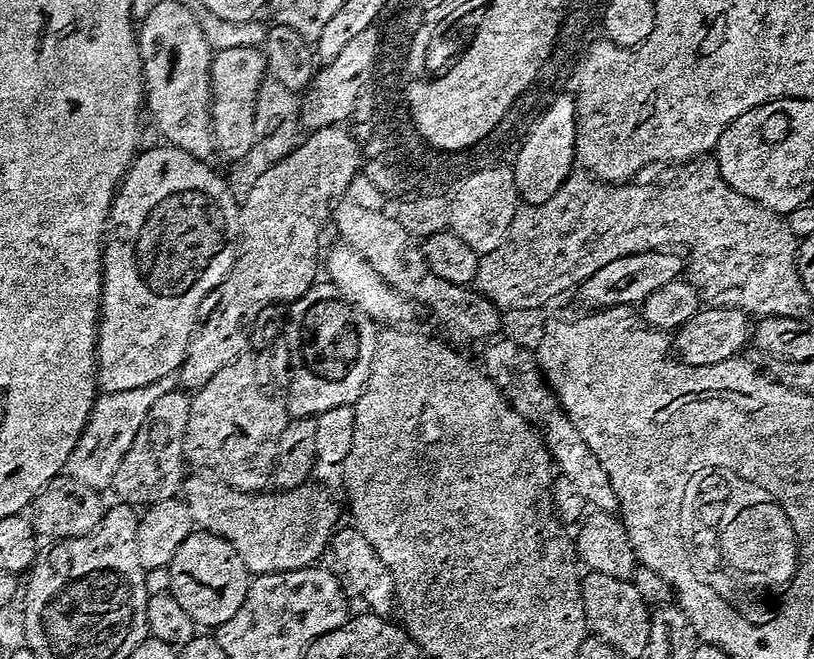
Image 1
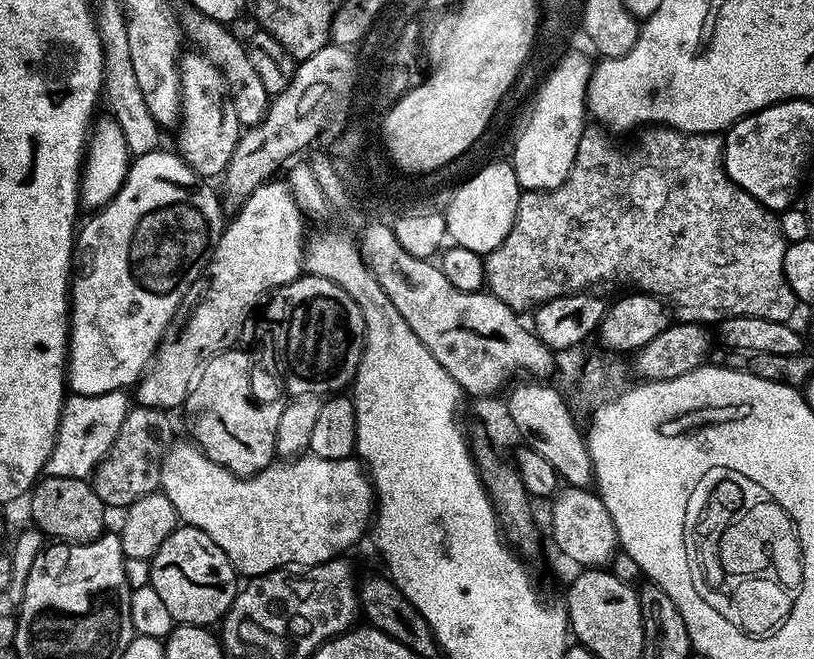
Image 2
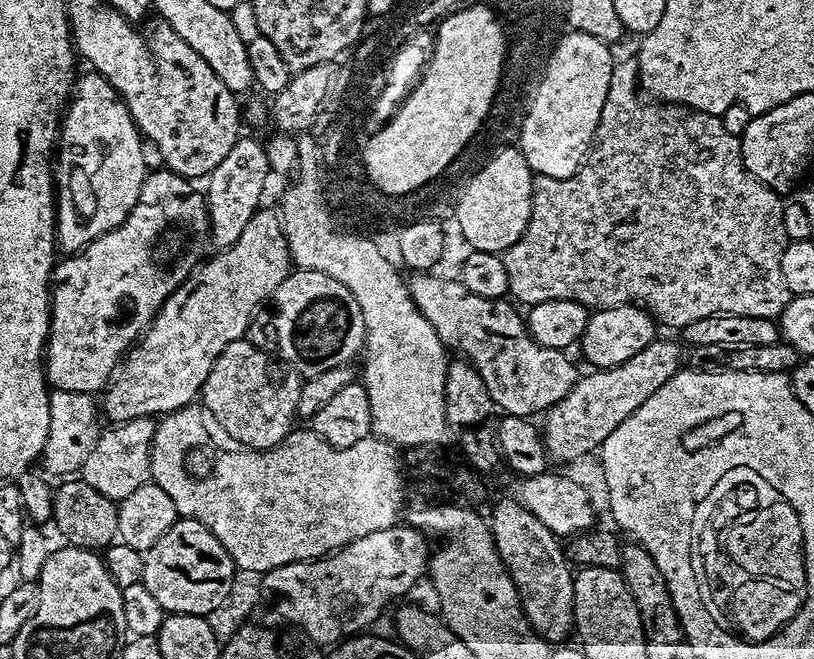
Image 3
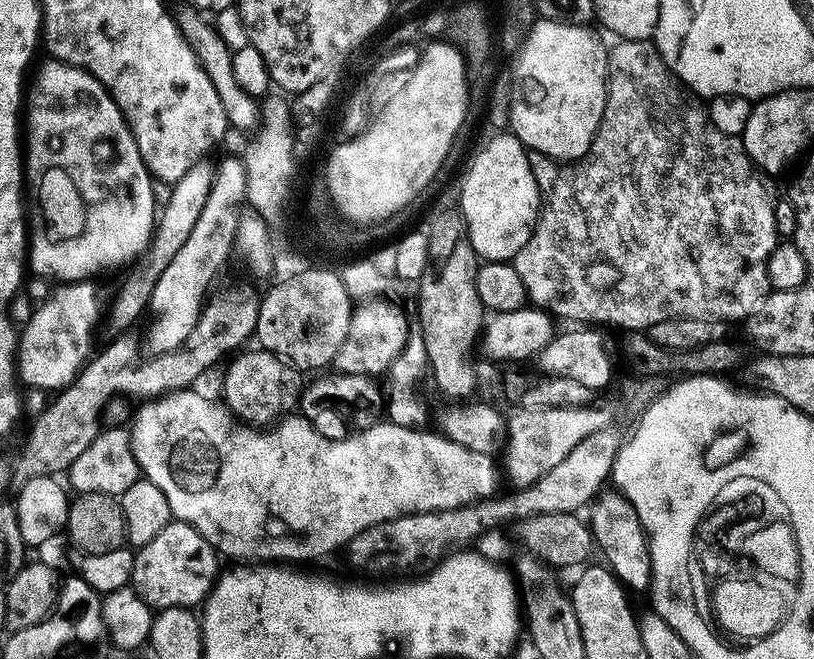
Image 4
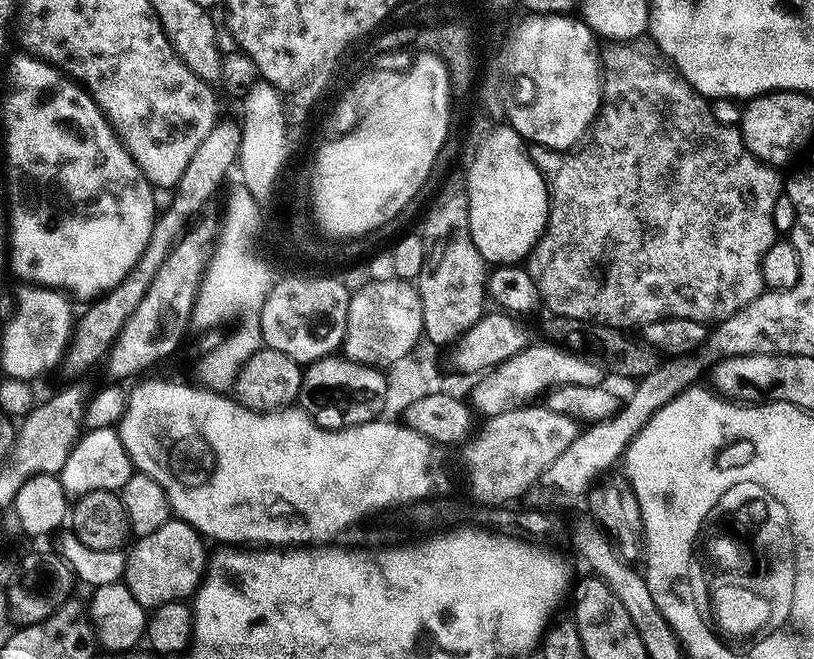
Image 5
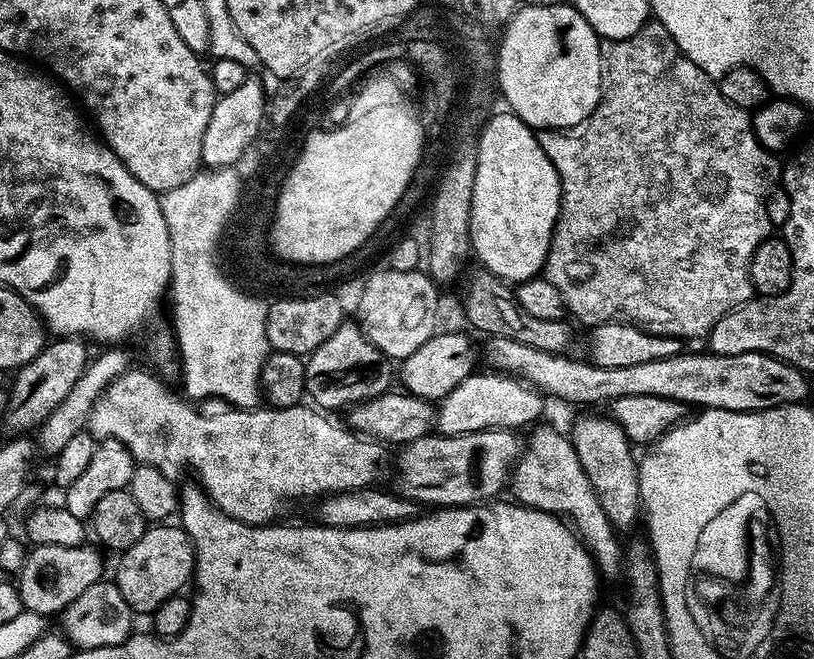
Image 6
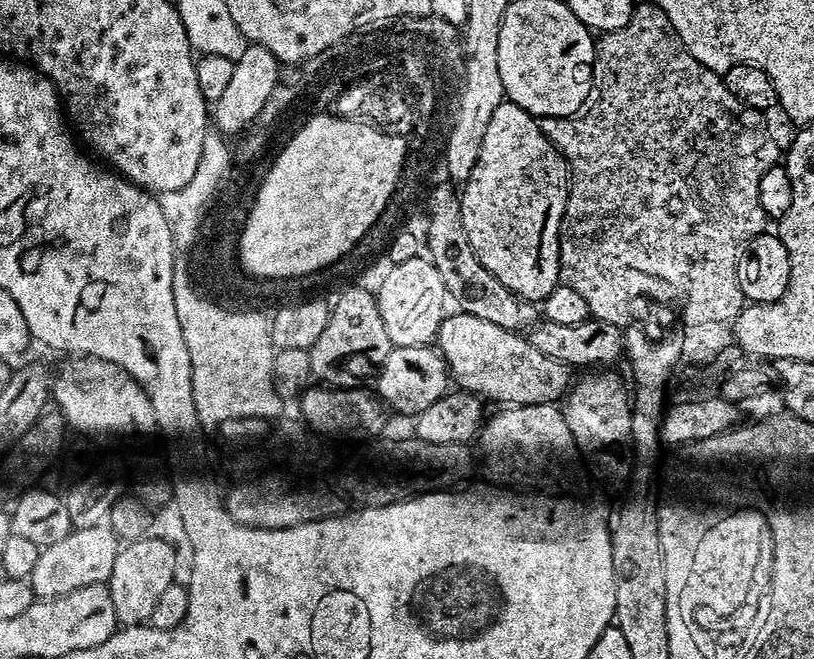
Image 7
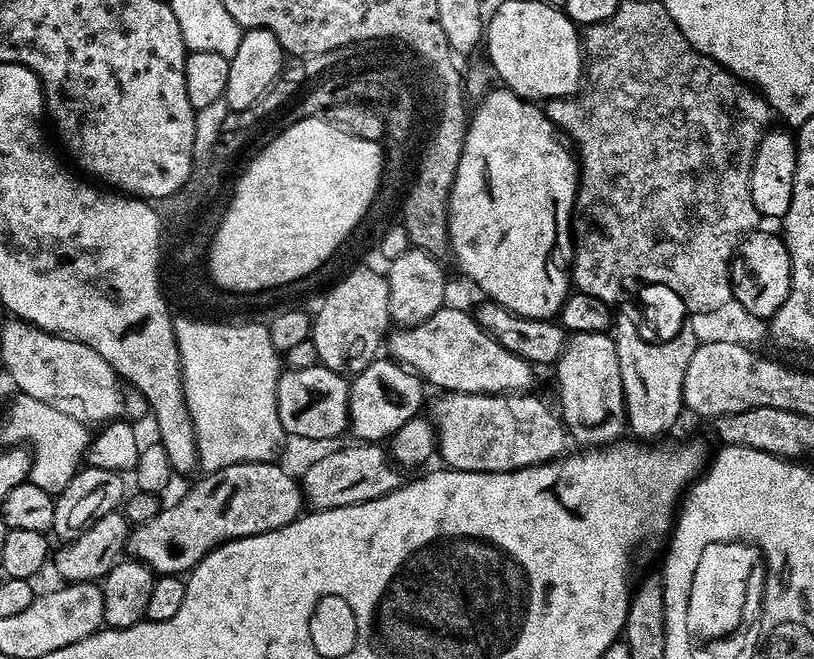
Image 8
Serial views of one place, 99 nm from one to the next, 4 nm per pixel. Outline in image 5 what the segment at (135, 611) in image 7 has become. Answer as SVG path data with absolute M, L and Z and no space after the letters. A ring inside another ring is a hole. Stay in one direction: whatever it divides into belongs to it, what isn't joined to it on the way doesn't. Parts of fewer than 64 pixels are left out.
M170 518L162 526L158 526L154 534L139 537L135 543L131 545L132 553L129 551L124 561L122 583L145 610L175 600L187 601L199 588L206 567L205 541L185 520Z

